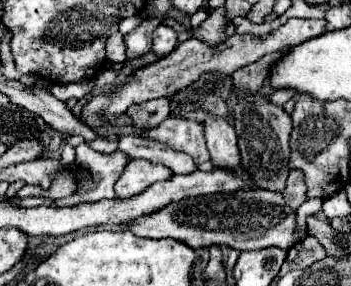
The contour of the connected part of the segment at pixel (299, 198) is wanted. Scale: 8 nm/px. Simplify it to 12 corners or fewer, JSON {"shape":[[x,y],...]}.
{"shape":[[293,170],[281,192],[287,206],[297,210],[305,202],[303,172]]}

